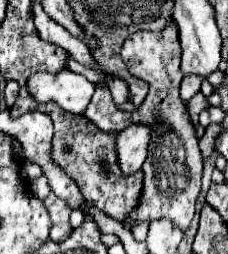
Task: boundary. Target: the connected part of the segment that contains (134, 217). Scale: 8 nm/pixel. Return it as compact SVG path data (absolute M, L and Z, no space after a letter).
M175 24L161 32L135 32L133 36L129 36L129 40L125 40L121 56L125 58L129 72L137 78L147 80L151 86L143 104L135 112L131 112L131 122L143 122L153 128L149 154L143 164L145 178L141 198L135 210L131 210L131 214L121 224L131 230L137 222L169 218L175 226L187 230L193 220L195 202L201 190L203 156L187 108L179 98L179 82L183 76L179 70L181 48Z

